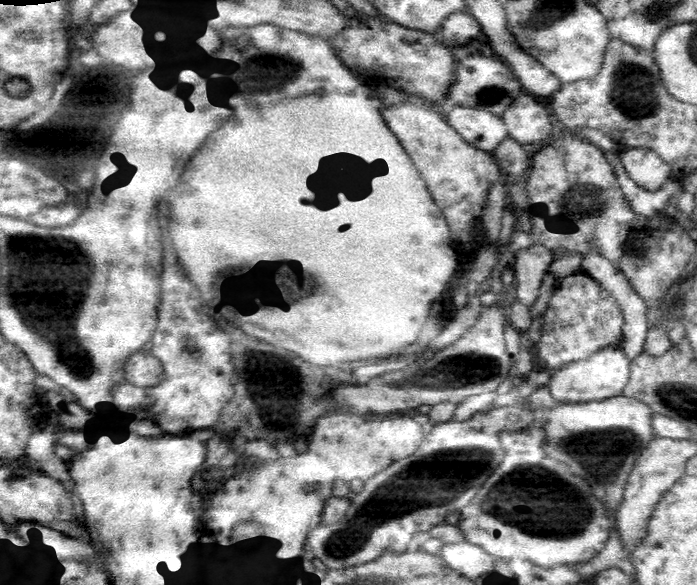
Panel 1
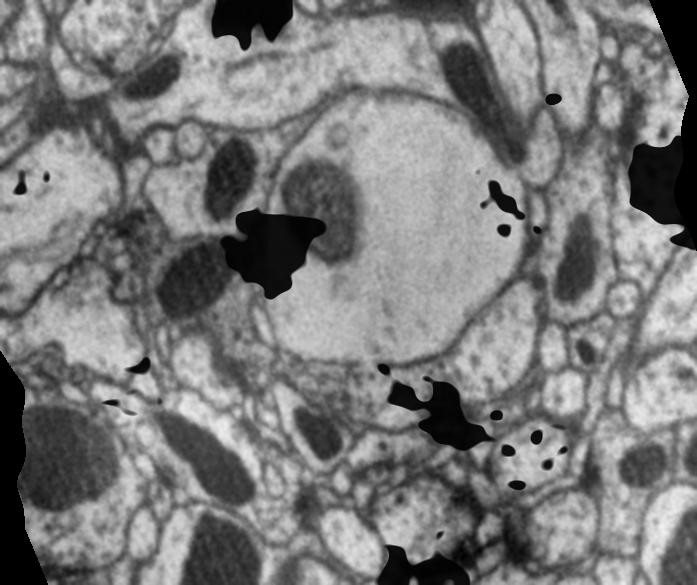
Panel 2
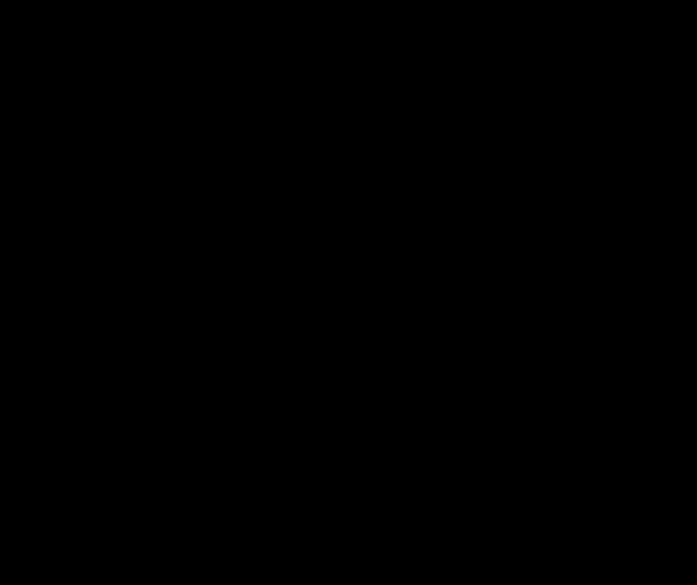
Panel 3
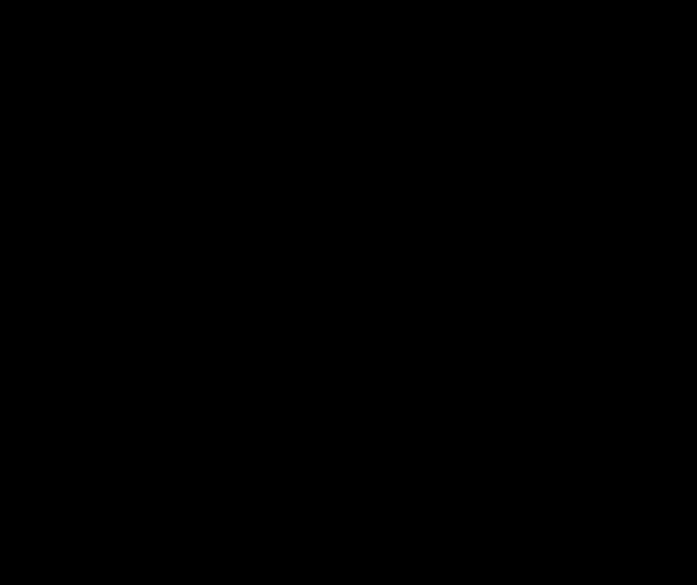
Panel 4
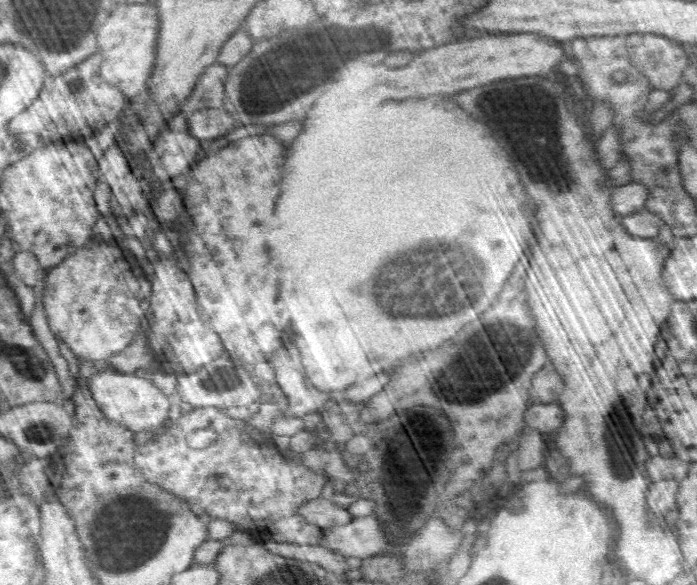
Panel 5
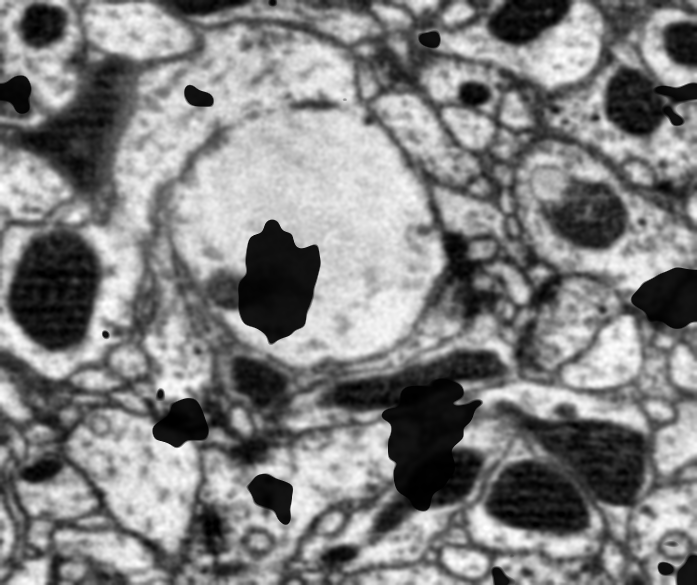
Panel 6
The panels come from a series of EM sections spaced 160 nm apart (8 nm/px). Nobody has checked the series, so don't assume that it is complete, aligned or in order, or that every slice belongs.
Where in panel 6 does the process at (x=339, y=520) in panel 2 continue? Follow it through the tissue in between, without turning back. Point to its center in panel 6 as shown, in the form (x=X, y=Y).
(x=616, y=360)

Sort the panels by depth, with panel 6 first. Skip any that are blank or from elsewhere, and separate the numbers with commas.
6, 1, 2, 5

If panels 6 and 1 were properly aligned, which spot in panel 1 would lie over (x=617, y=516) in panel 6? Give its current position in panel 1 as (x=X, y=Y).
(x=612, y=508)

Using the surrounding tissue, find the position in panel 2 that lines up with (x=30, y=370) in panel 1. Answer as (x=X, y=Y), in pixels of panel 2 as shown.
(x=158, y=23)

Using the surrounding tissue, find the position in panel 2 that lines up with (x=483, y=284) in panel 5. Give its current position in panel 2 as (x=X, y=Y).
(x=304, y=164)

